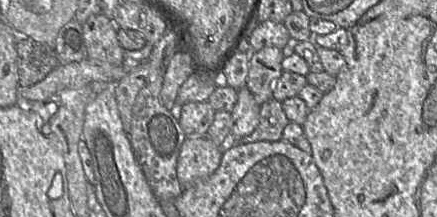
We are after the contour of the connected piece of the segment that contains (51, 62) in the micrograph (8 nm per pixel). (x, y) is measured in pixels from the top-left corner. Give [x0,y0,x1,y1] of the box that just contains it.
[16,38,61,88]

